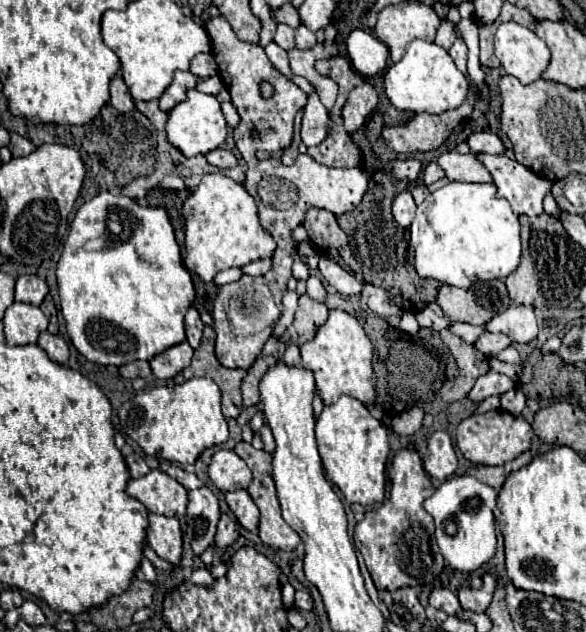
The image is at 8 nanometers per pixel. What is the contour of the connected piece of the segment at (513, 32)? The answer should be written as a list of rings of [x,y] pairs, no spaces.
[[[503,22],[495,34],[495,56],[507,74],[531,84],[541,78],[549,66],[549,48],[529,28],[515,22]]]

